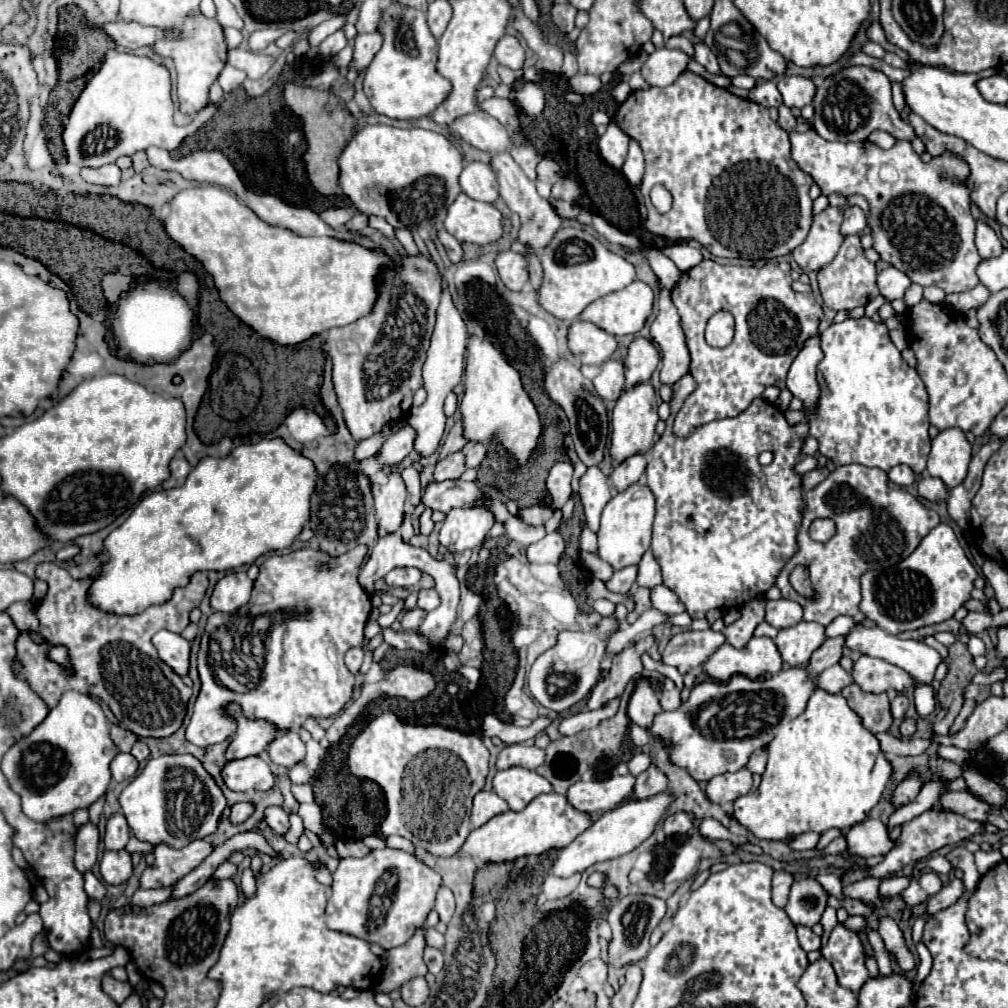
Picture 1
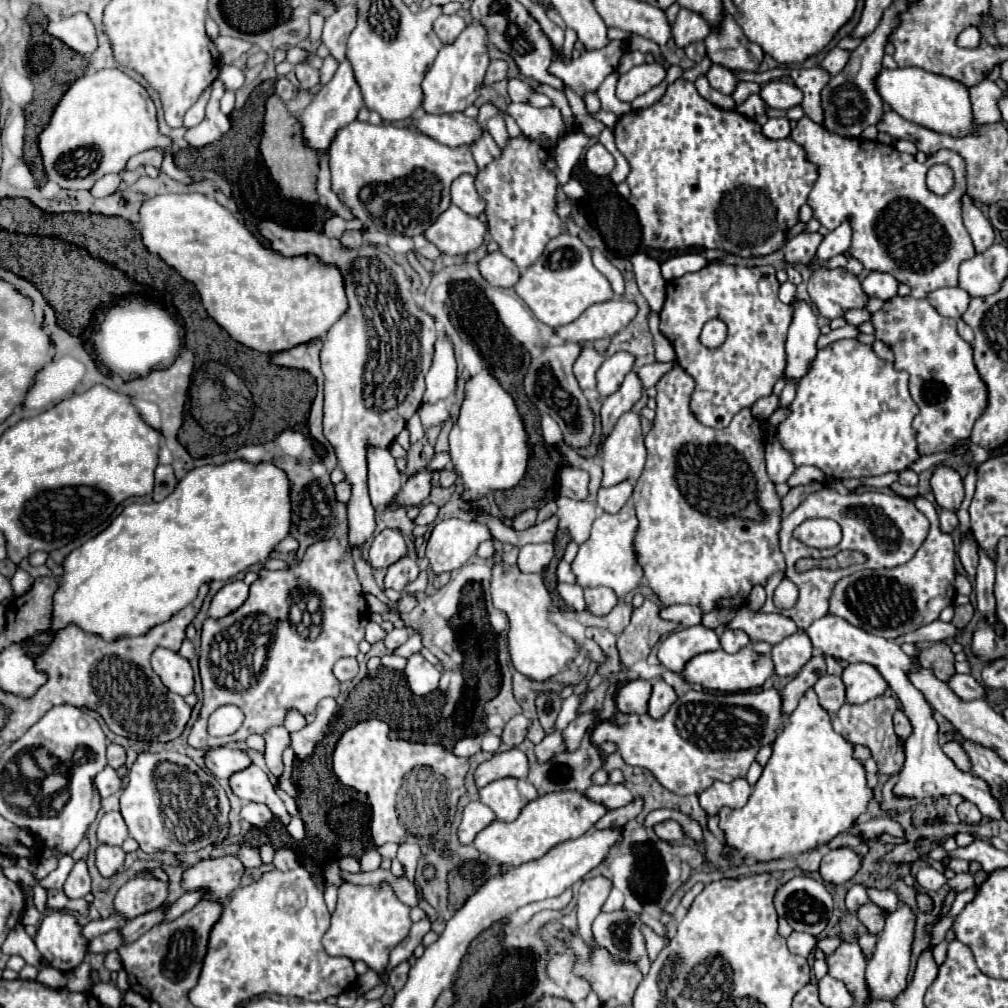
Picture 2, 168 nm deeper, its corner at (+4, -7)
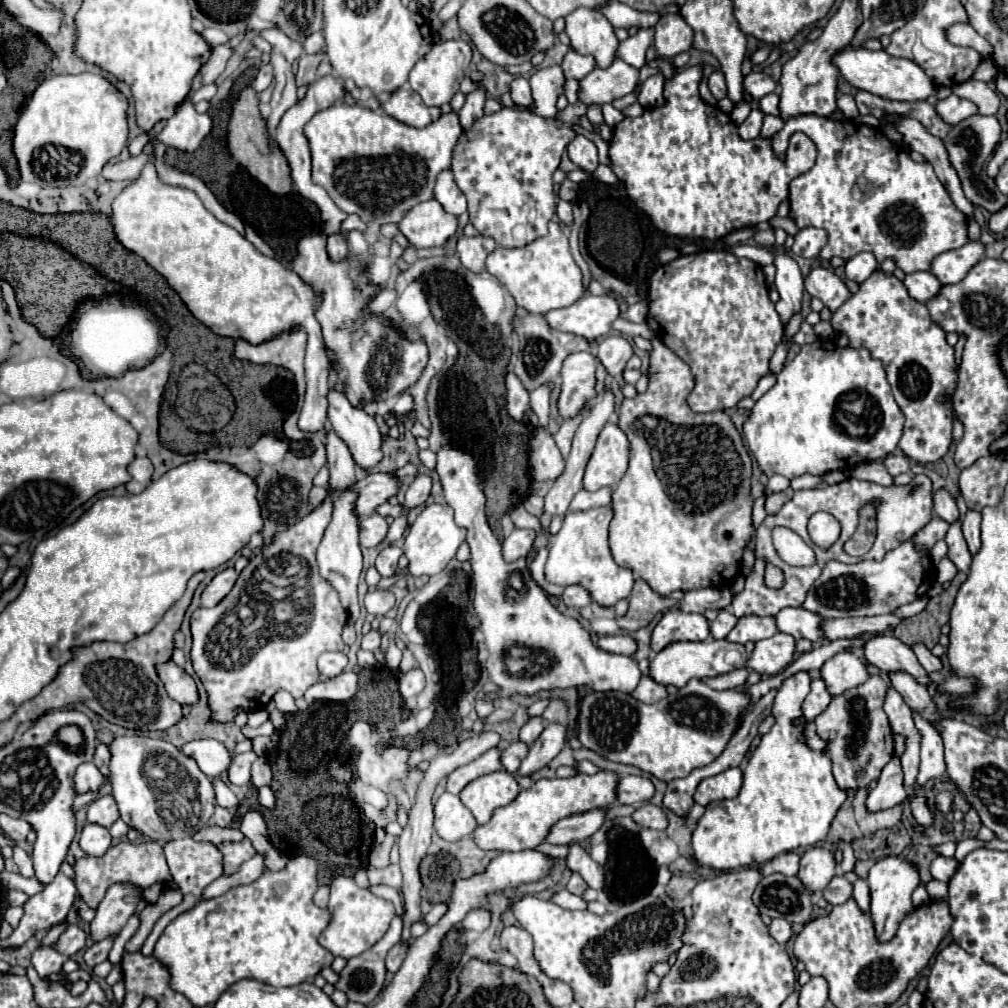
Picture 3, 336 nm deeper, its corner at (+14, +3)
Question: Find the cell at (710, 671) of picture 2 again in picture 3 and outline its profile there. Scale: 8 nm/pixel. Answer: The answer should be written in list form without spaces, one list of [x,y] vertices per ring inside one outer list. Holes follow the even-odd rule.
[[[705,640],[705,642],[673,642],[661,650],[655,660],[651,660],[649,676],[661,684],[673,684],[677,688],[685,686],[691,678],[717,678],[733,670],[745,668],[749,654],[743,644],[733,644],[729,640]]]

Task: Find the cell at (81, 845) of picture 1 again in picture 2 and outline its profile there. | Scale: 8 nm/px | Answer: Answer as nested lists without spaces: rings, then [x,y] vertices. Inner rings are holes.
[[[83,860],[75,862],[75,868],[71,870],[63,890],[65,890],[65,896],[71,900],[85,898],[91,892],[91,878],[89,878],[89,872],[87,872],[87,866]]]

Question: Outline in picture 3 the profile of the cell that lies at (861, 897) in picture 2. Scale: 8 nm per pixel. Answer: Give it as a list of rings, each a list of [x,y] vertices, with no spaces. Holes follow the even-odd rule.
[[[841,842],[841,850],[843,850],[843,860],[841,860],[841,872],[851,872],[855,866],[855,856],[853,856],[853,848],[849,842]]]

